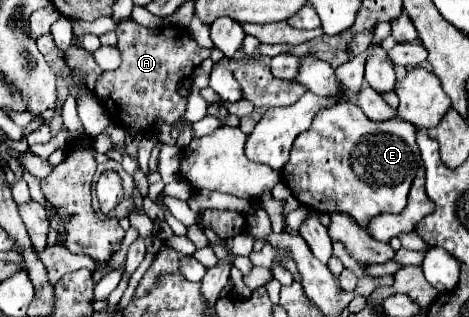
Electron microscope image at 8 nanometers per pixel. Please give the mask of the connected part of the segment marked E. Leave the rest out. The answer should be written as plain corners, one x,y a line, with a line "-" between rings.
351,102
335,104
331,108
323,108
315,114
313,124
307,132
301,132
291,150
291,158
287,162
287,170
283,168
283,180
291,188
293,196
307,208
333,214
343,212
353,216
361,226
365,226
371,218
385,212
401,212
407,204
407,194
415,172
419,168
421,156
419,146
415,142
415,126
405,120
387,120
387,122
373,122
369,120
359,106

